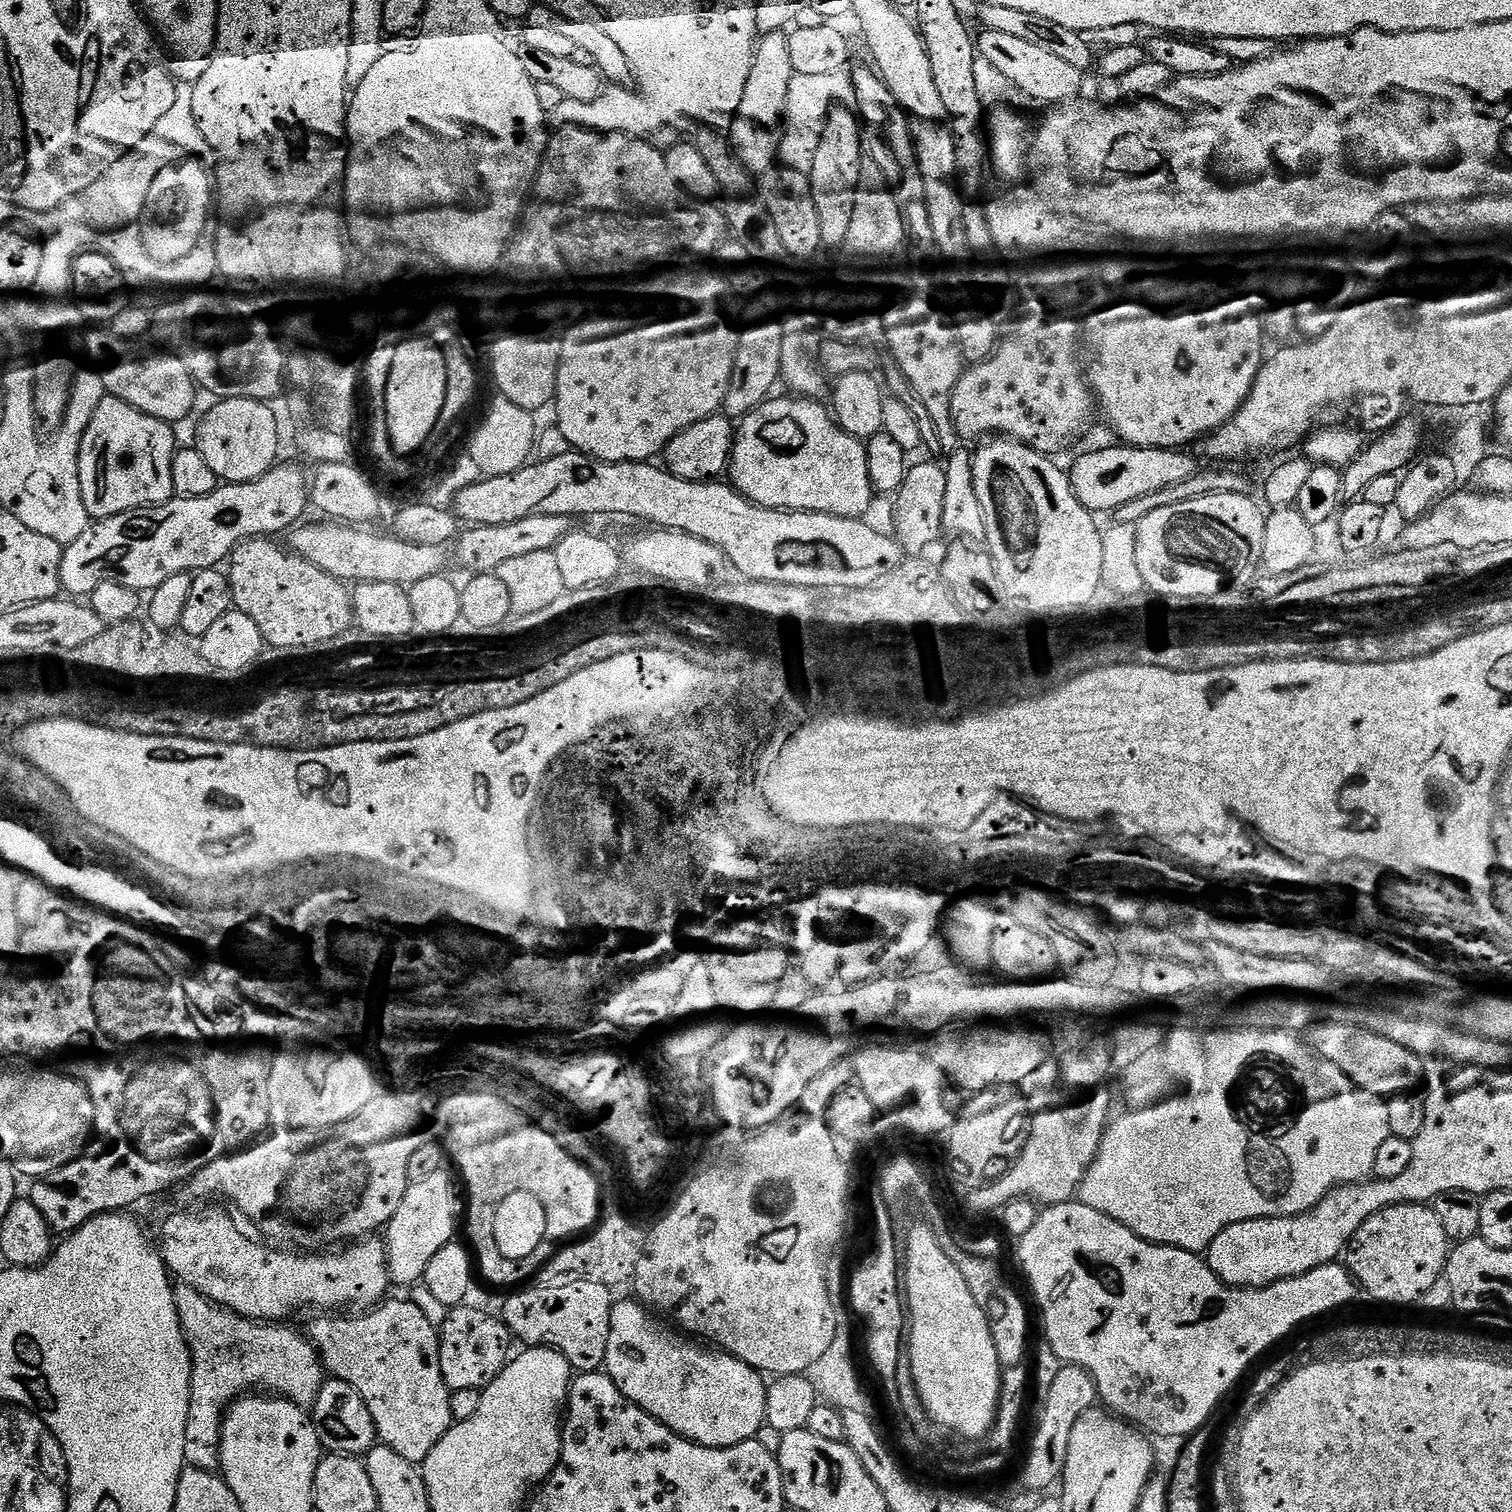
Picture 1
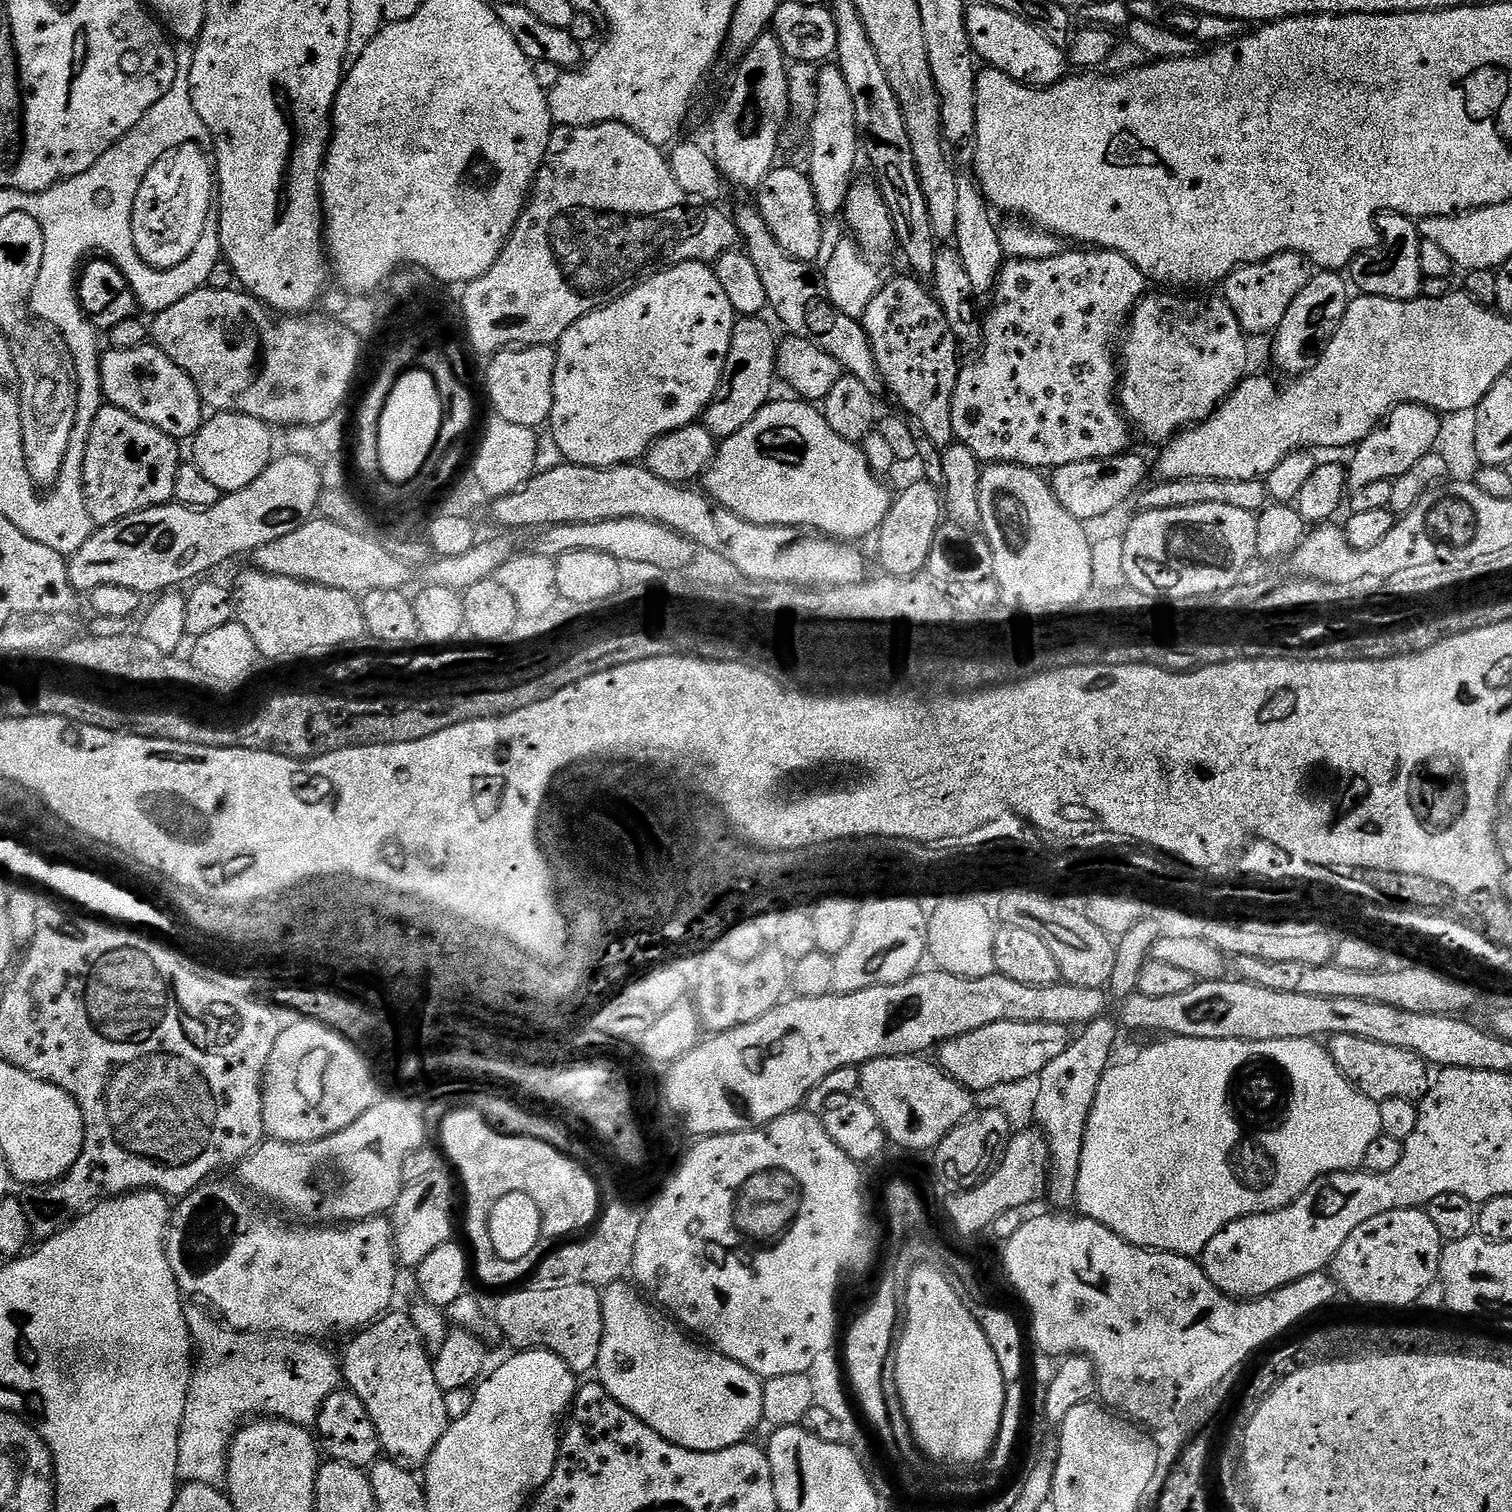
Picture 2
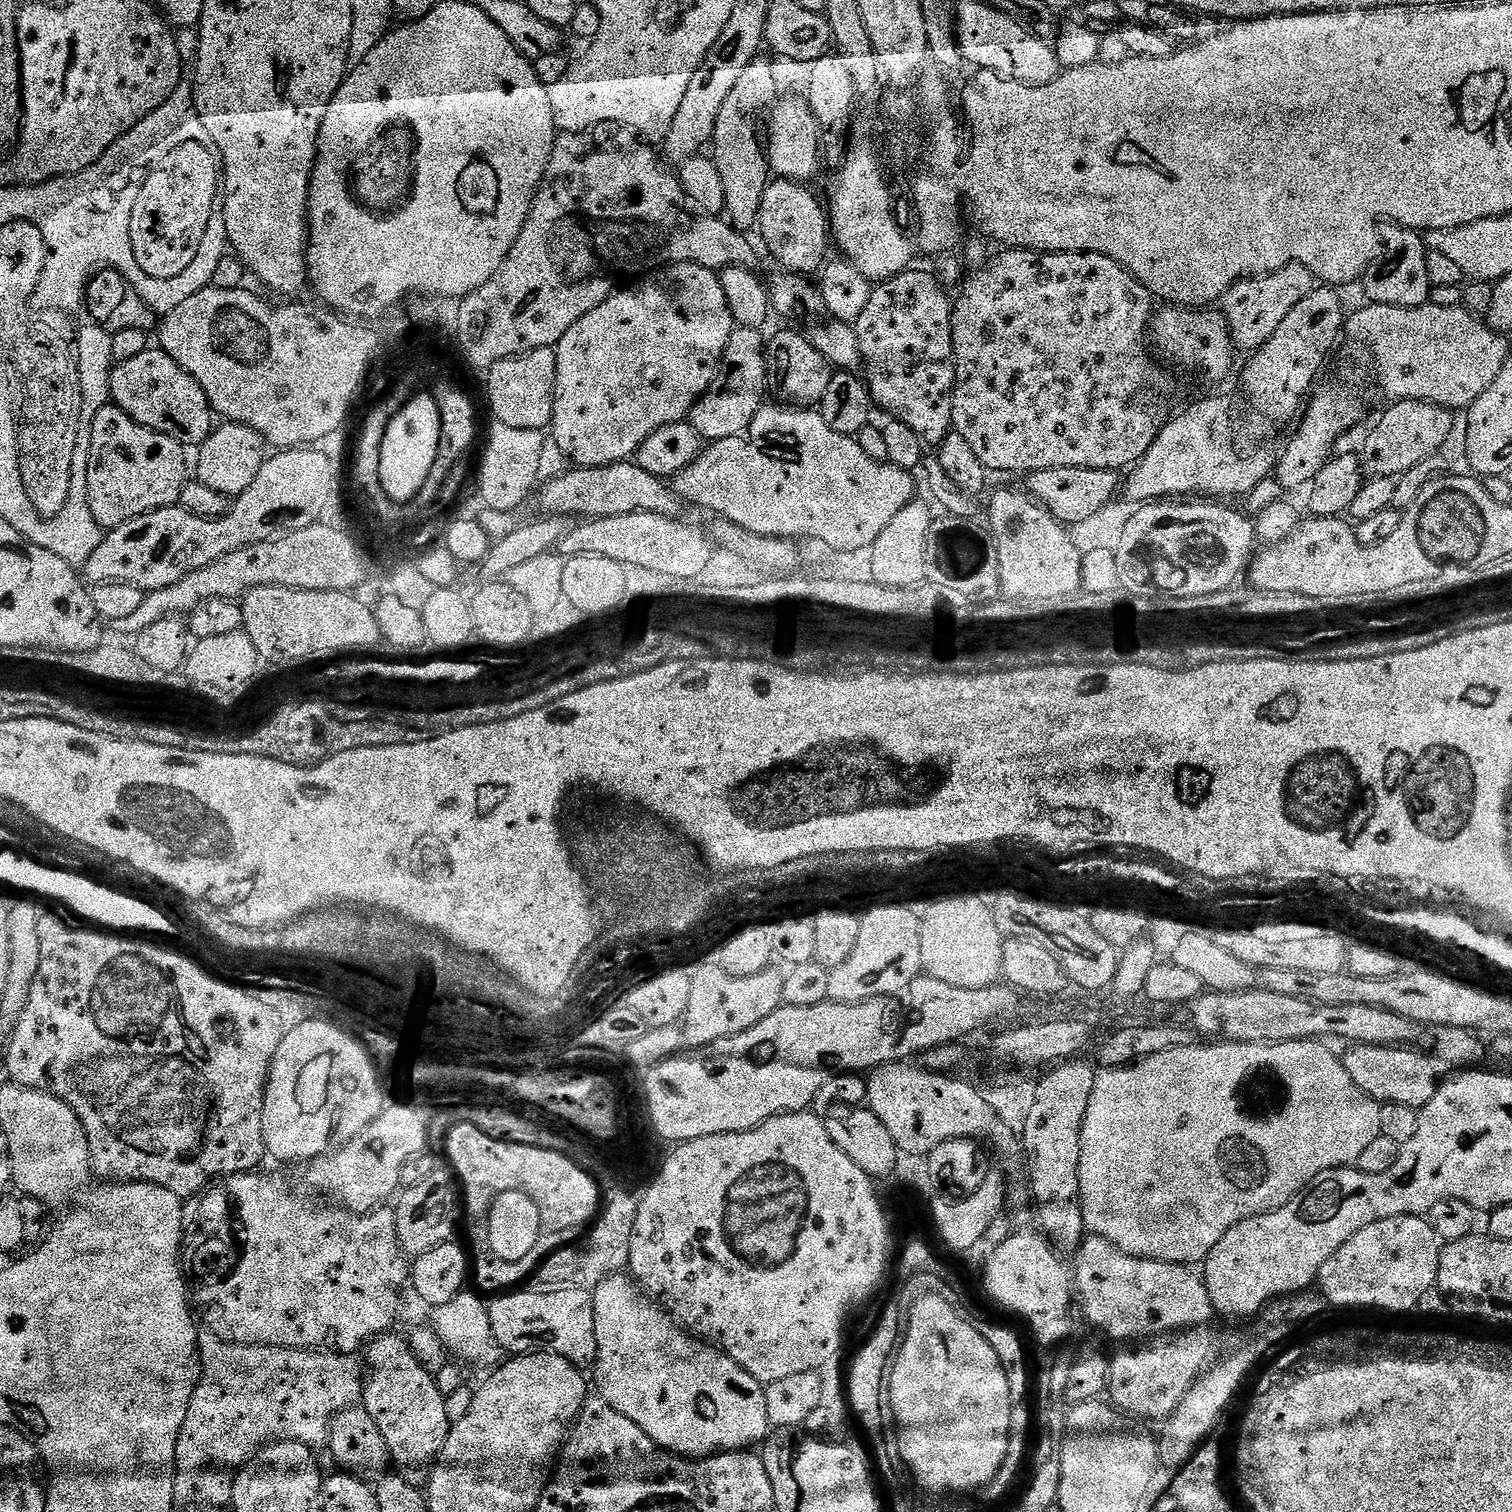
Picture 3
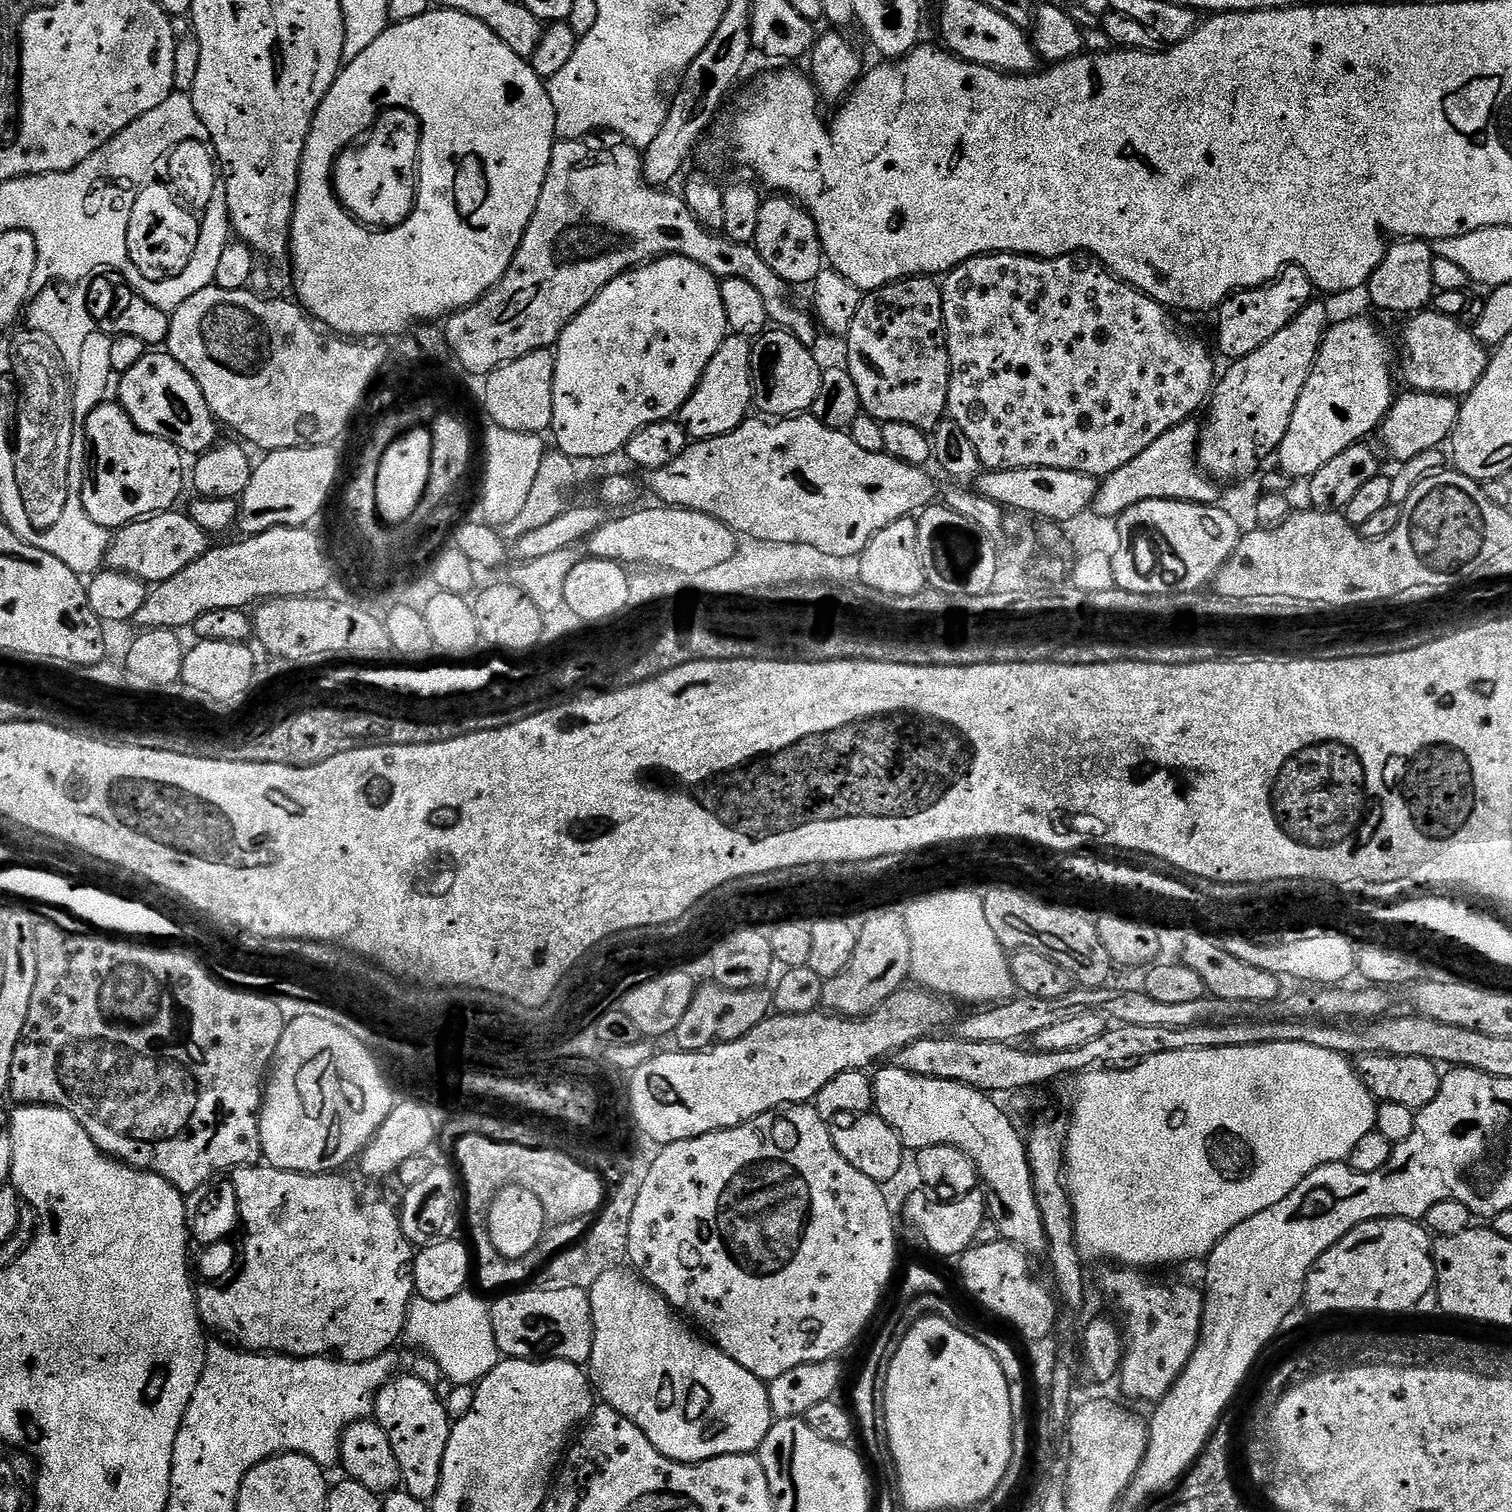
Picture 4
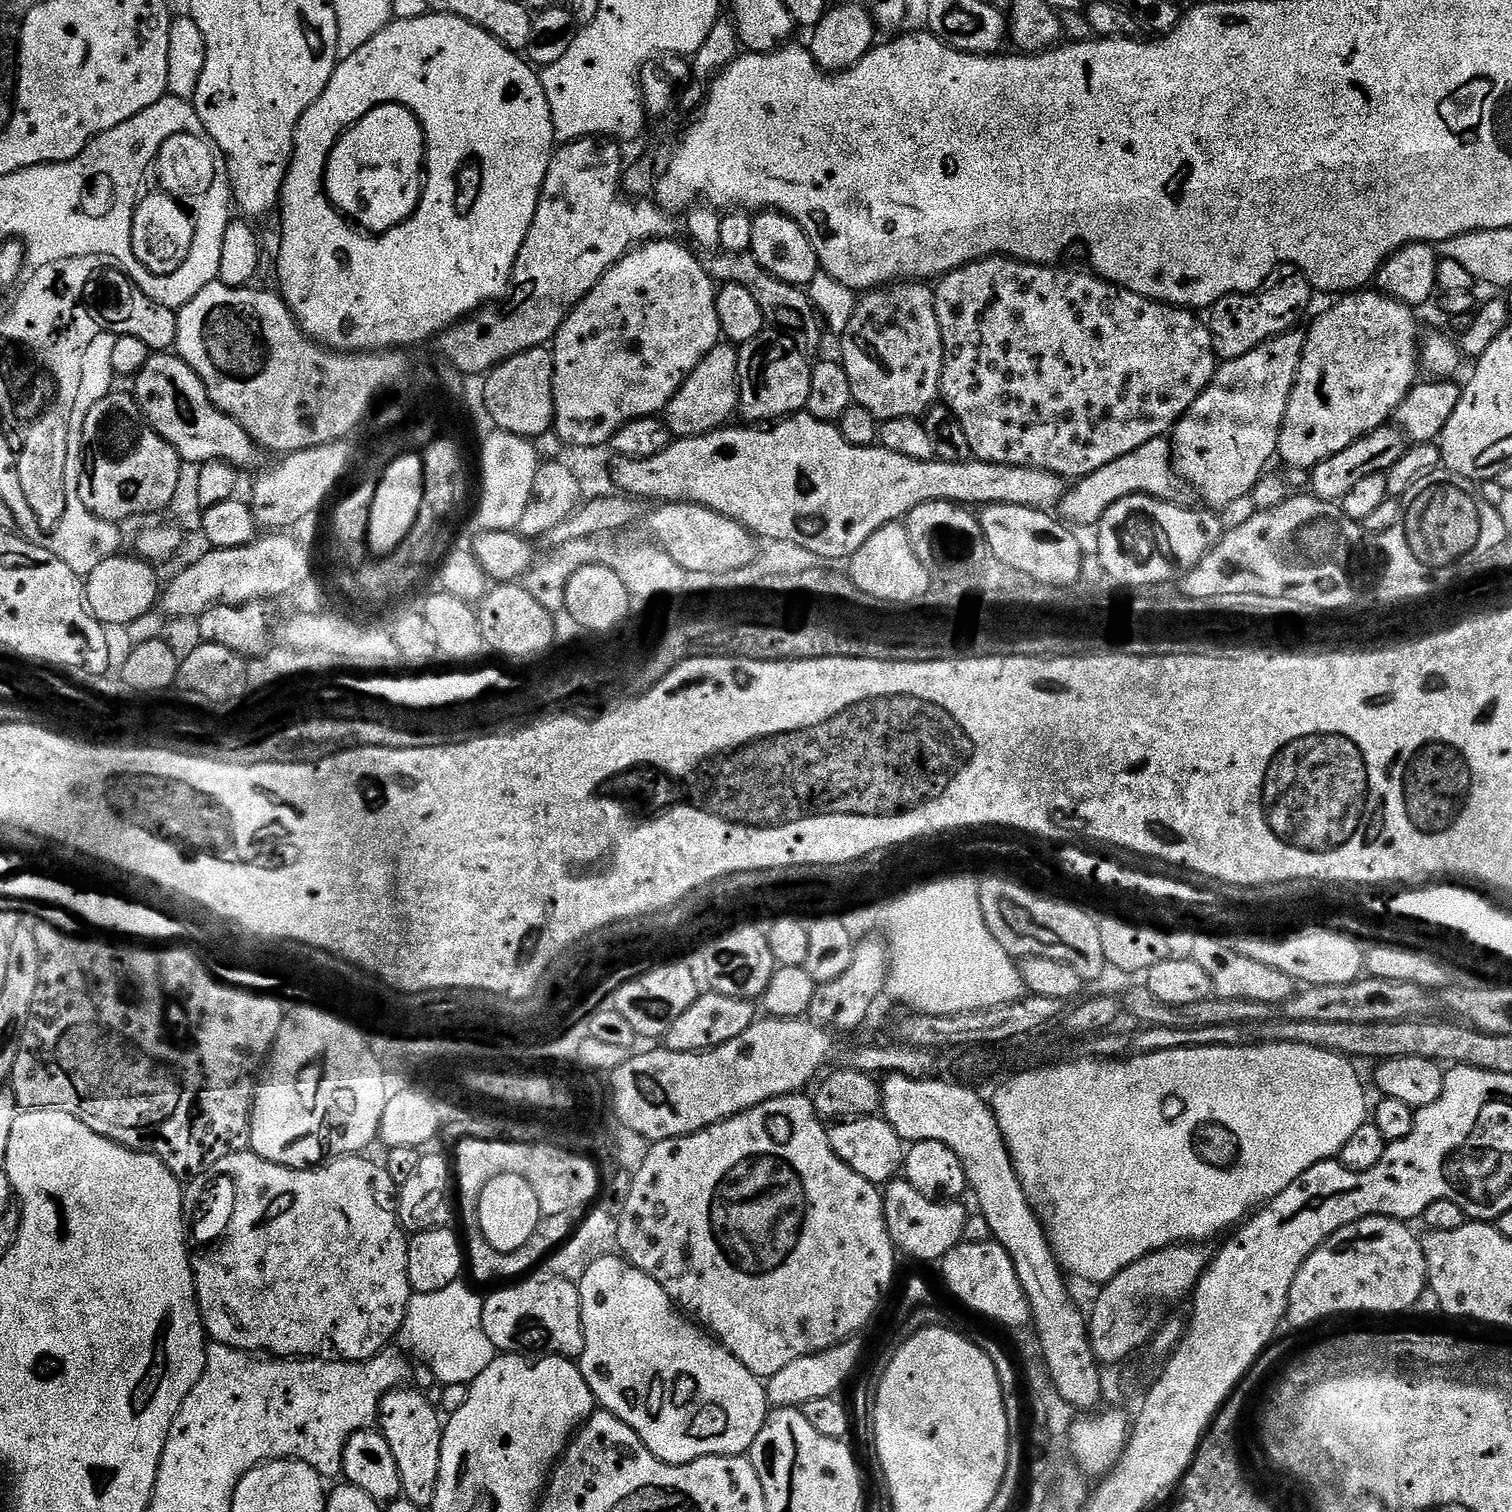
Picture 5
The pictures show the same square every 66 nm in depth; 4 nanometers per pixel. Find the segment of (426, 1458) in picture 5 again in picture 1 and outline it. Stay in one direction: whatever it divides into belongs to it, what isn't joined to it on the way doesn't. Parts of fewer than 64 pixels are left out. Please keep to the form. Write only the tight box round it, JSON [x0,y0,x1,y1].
[306,1300,454,1466]

